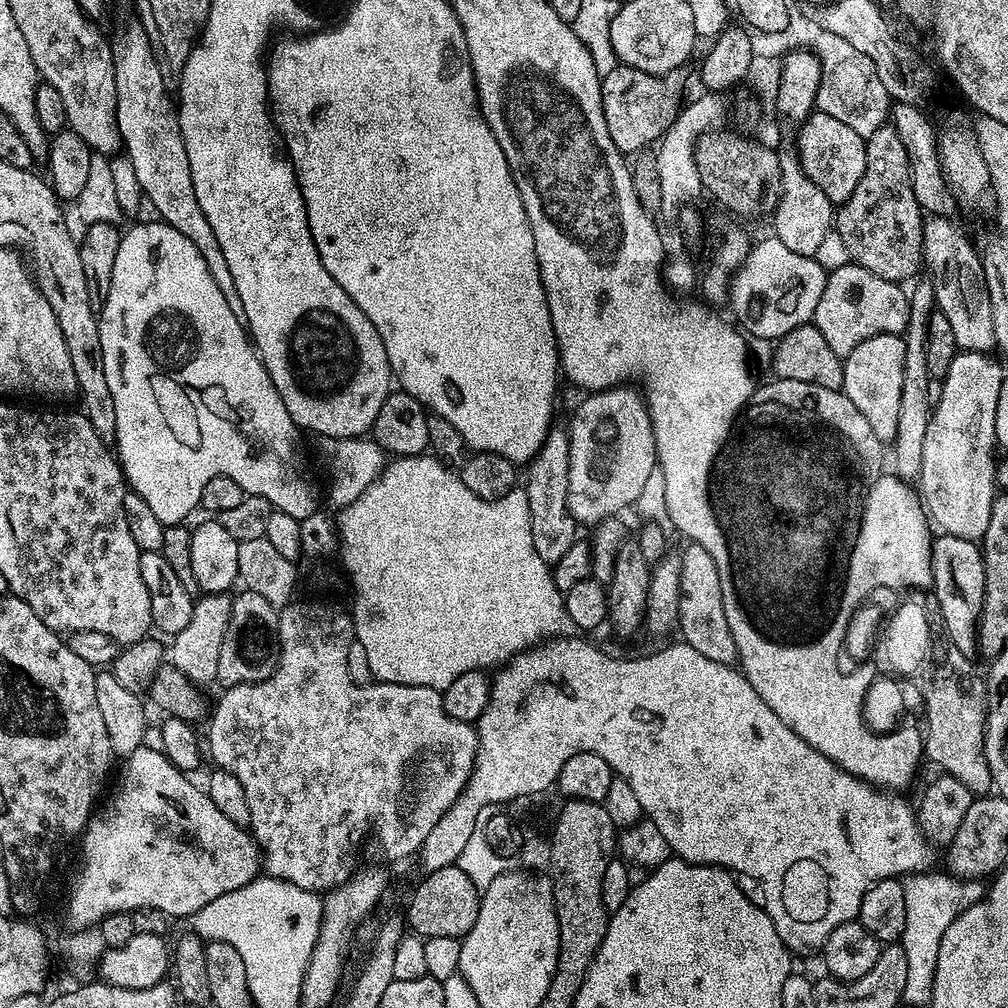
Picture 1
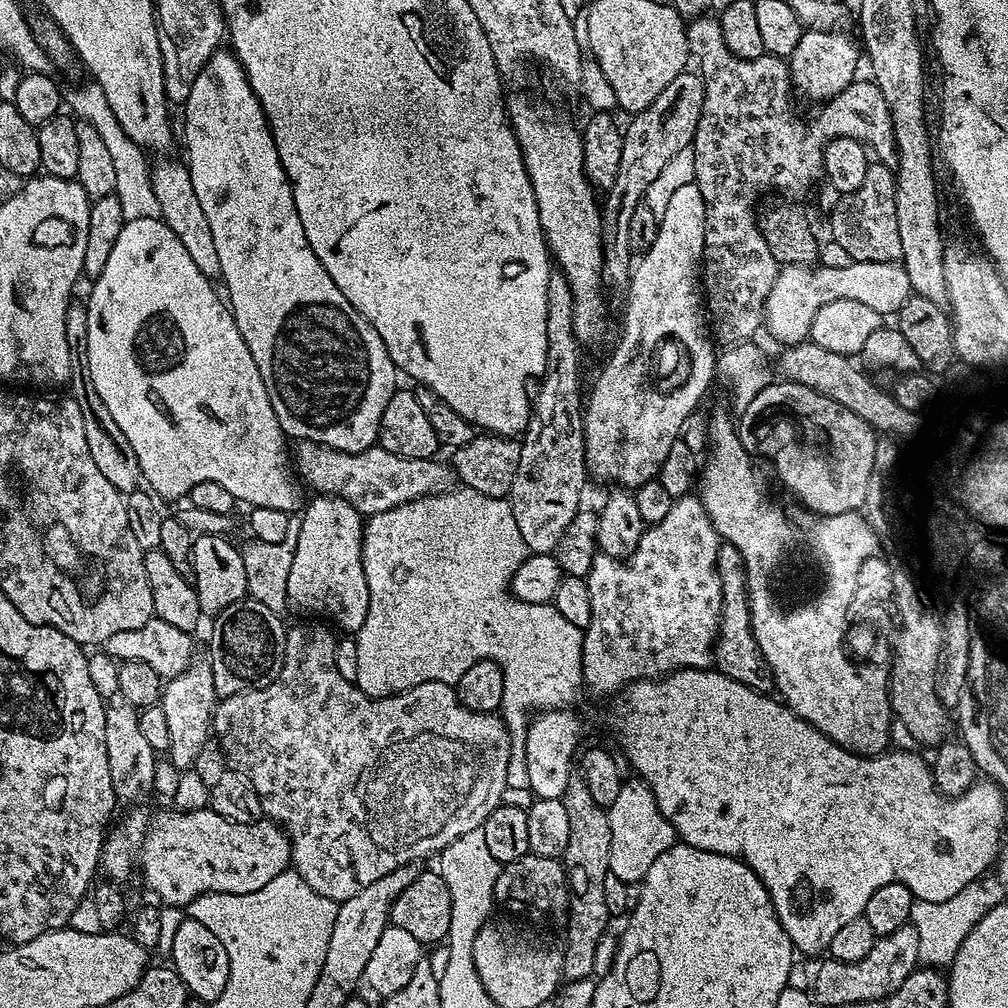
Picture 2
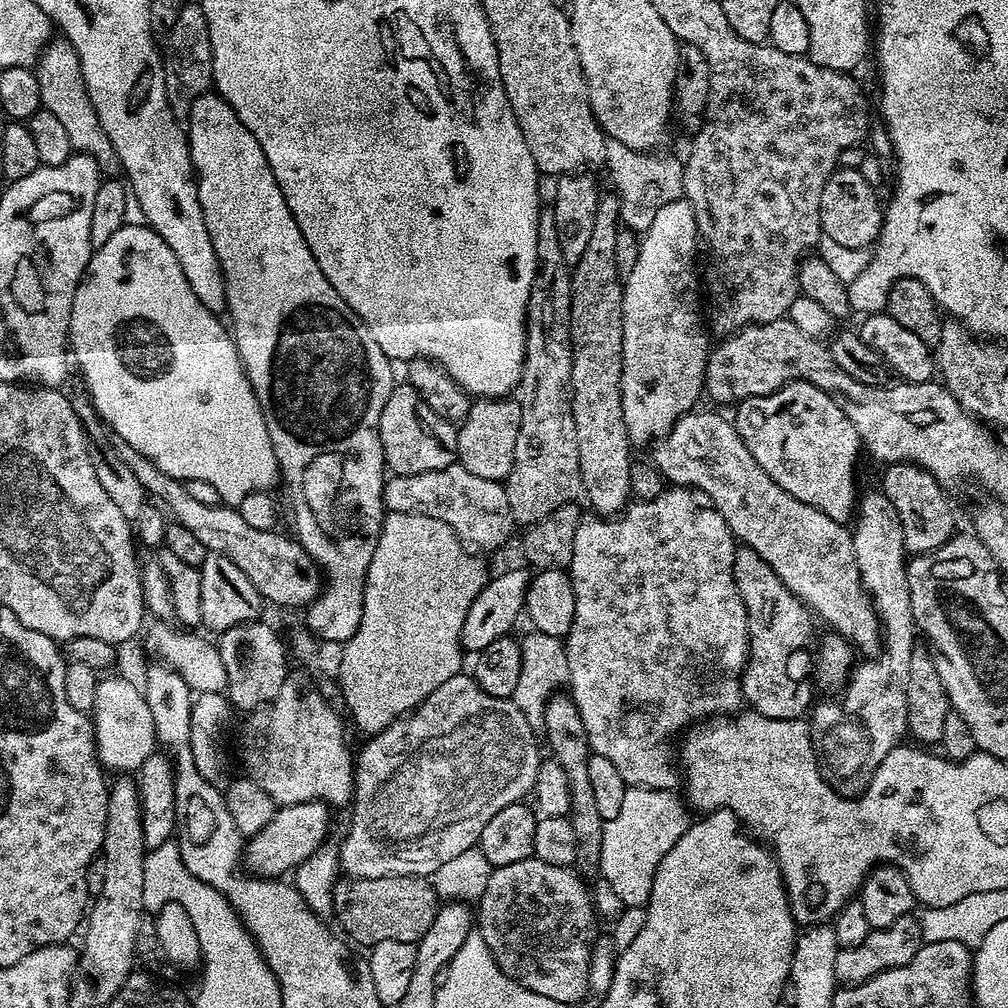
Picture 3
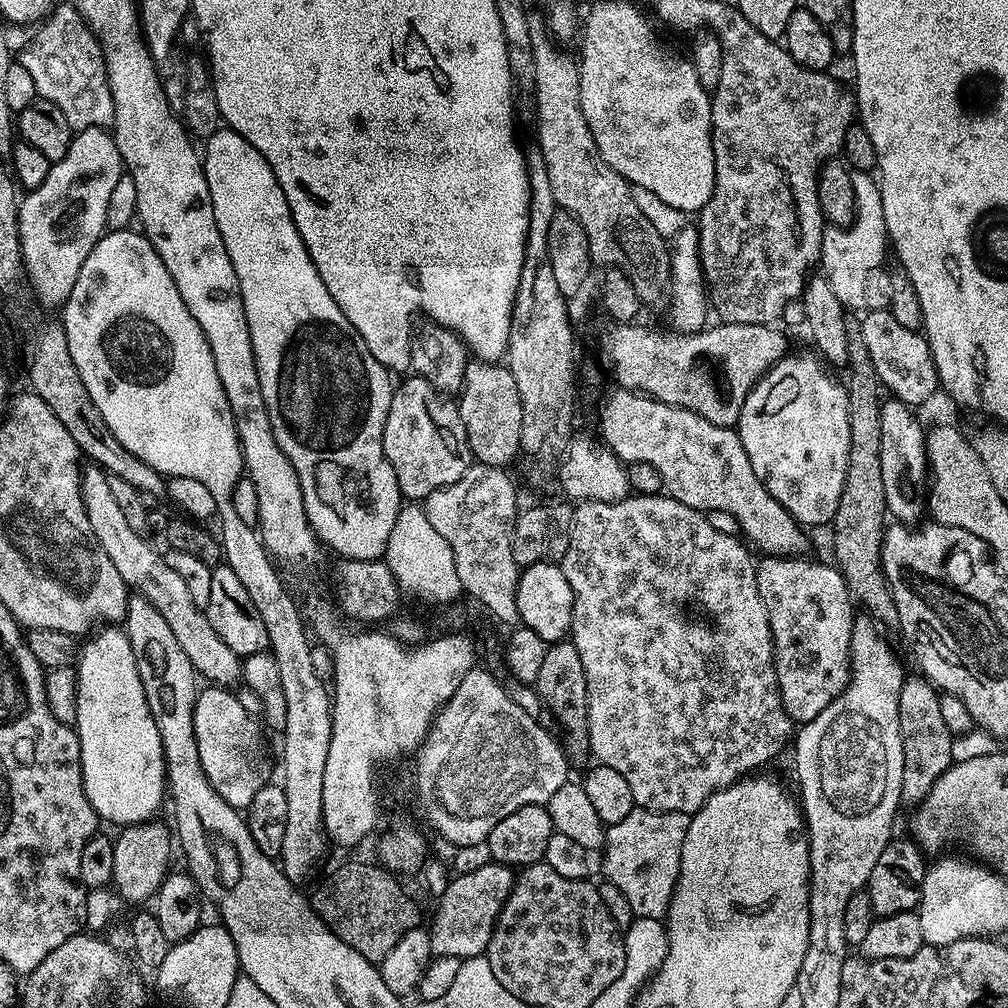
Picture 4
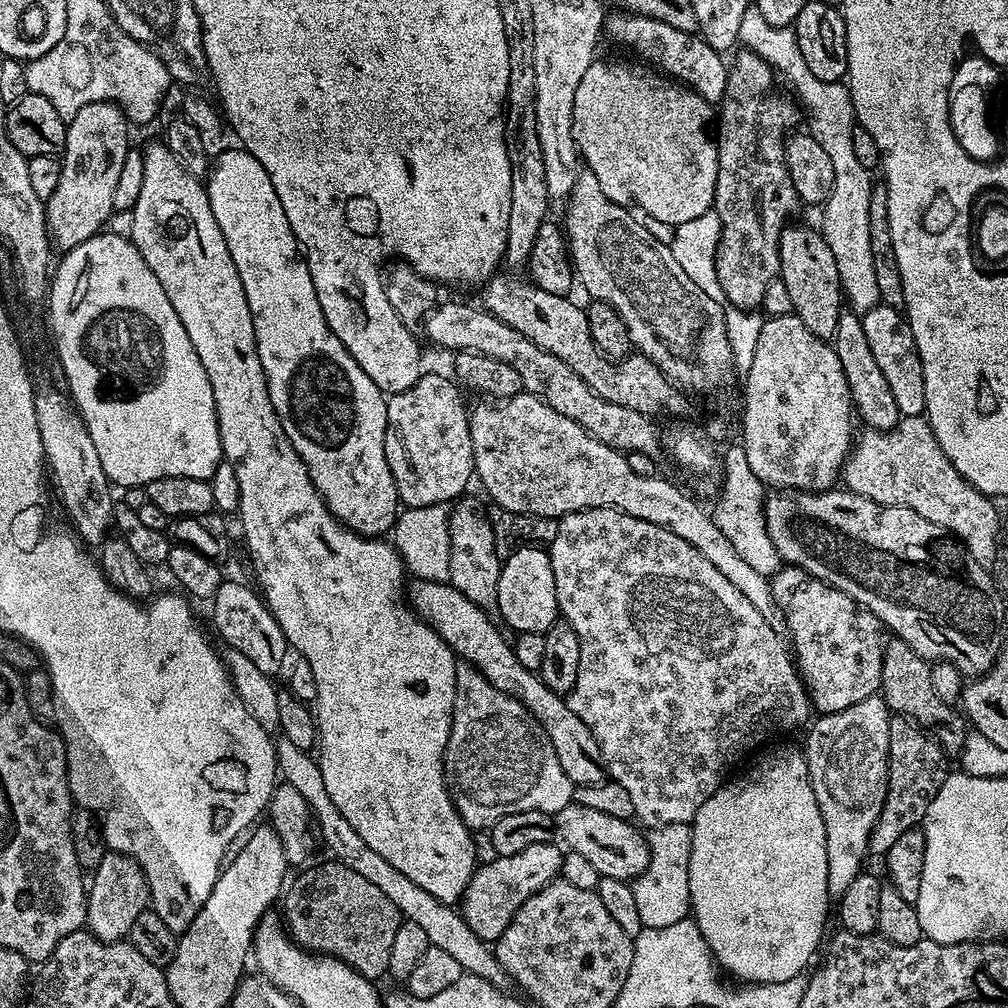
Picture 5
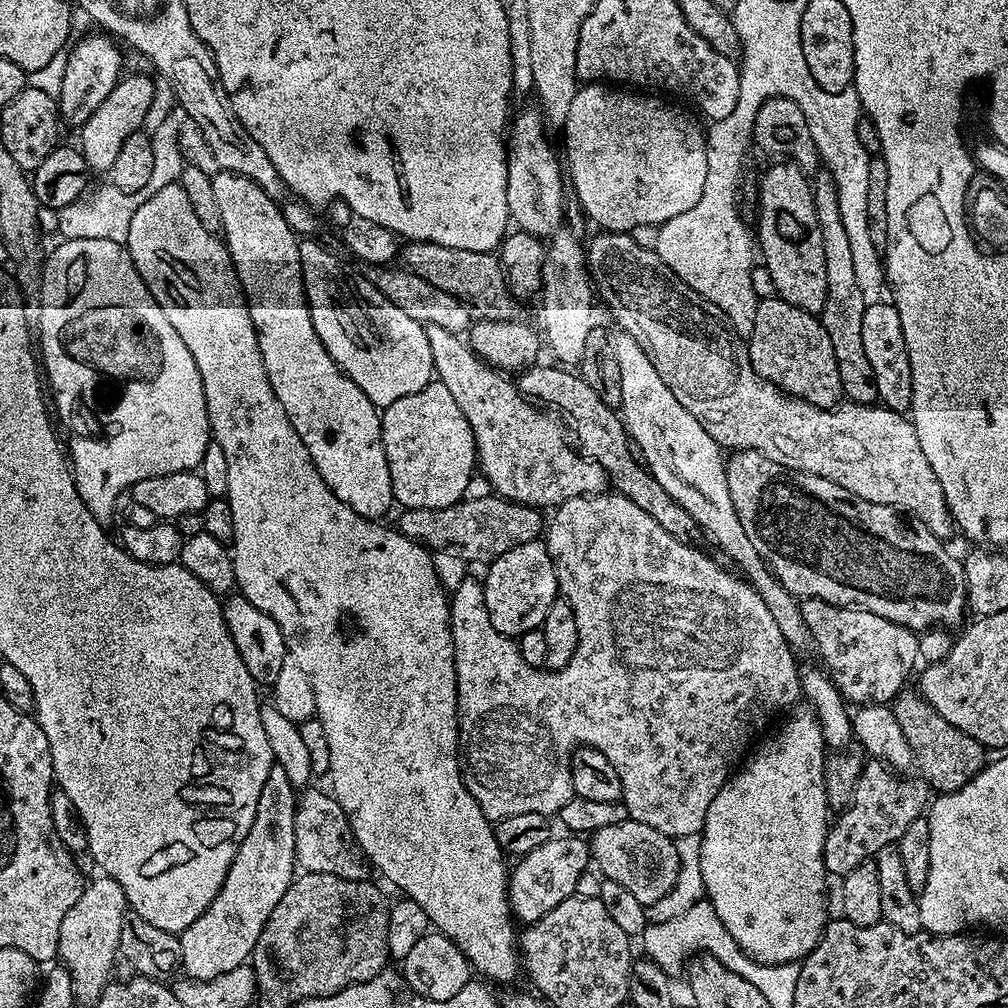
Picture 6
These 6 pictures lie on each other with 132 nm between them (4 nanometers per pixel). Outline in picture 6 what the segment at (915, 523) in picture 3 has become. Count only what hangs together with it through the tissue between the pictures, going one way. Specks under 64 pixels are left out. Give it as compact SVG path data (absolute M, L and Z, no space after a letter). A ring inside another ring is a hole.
M820 170L811 181L814 210L818 214L818 226L822 230L822 250L826 250L826 306L818 314L826 334L830 334L830 346L834 346L834 358L838 362L838 378L842 382L842 393L853 404L877 403L874 370L866 359L862 343L862 314L868 308L858 278L854 271L854 257L846 226L842 226L842 214L838 211L838 186L831 172Z

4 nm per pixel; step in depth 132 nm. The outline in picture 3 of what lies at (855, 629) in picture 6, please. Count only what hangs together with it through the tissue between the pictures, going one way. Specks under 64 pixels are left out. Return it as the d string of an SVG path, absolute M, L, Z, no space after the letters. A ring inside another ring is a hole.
M737 547L732 569L748 615L748 665L741 678L743 703L766 718L798 720L807 717L814 704L814 652L808 649L812 639L813 644L817 639L812 629L813 613L754 550Z

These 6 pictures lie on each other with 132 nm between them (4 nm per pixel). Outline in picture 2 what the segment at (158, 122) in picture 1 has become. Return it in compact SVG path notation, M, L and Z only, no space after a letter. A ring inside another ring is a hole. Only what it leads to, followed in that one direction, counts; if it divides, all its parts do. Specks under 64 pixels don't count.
M187 163L160 164L150 172L154 198L158 200L161 214L159 219L164 221L174 234L178 234L178 242L186 246L190 258L204 277L215 281L220 274L218 250L214 246L214 234L210 234L210 222L206 222L206 214L198 203L198 194L194 194L194 182L190 182Z

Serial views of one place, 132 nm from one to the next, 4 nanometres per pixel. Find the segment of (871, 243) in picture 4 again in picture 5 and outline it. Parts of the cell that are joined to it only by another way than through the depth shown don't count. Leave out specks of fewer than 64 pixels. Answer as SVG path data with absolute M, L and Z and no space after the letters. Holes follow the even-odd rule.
M749 10L742 18L739 43L747 51L762 57L773 73L779 79L781 76L796 91L794 96L806 117L806 124L808 120L807 131L814 138L814 142L818 142L818 146L822 146L822 150L826 150L826 155L830 157L830 163L834 166L834 190L830 190L827 200L822 205L824 217L821 218L820 224L818 223L818 228L824 237L826 246L830 246L830 254L834 254L834 262L838 262L838 278L847 307L857 314L868 312L875 304L880 303L878 281L874 275L874 257L870 255L870 194L874 177L866 166L859 164L857 156L854 155L854 130L858 125L848 85L844 82L827 84L814 78L814 74L810 74L810 66L806 66L806 58L802 58L802 50L798 50L795 27L770 26L770 22L766 22L766 18L762 18L762 14L758 14L754 10Z

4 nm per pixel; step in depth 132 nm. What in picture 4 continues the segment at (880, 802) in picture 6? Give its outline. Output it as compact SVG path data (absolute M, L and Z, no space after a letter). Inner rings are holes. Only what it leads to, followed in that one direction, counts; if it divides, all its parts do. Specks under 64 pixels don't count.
M922 674L909 675L902 686L902 694L898 694L898 726L902 734L902 790L900 791L901 805L915 806L921 804L932 794L932 787L946 774L948 767L953 764L951 744L954 739L950 730L946 730L946 722L942 719L941 693Z

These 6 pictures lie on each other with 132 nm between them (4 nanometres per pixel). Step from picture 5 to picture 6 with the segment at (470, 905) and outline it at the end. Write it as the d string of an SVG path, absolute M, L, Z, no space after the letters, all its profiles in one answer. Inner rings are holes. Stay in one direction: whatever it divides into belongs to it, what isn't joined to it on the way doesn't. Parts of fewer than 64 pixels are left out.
M556 834L552 839L542 842L542 846L517 859L516 869L511 869L508 878L508 906L513 917L521 925L534 923L538 918L542 918L542 914L554 910L558 902L574 895L578 878L589 871L589 841L576 834L563 835Z

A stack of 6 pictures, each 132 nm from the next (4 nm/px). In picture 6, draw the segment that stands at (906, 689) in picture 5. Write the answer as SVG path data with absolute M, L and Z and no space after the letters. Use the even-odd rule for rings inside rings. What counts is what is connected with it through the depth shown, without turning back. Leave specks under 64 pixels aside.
M905 690L891 704L898 725L912 750L913 759L918 766L919 775L928 781L936 792L953 792L970 781L981 771L986 763L986 749L983 744L956 726L952 726L928 702L919 691Z

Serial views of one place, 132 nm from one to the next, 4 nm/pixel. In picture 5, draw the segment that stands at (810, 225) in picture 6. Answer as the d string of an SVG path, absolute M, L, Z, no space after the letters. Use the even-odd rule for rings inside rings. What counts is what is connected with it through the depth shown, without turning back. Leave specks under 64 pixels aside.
M789 223L780 235L780 275L779 280L786 282L790 293L792 311L802 318L802 326L810 330L819 340L828 342L838 330L838 318L845 307L846 299L838 278L838 262L830 254L823 235L815 227L807 228L804 224Z

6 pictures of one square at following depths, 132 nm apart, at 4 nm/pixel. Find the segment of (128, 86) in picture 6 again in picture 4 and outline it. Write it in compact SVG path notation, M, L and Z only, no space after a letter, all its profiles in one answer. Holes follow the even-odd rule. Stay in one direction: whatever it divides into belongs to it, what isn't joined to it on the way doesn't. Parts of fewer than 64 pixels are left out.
M81 128L73 135L70 150L66 150L66 158L53 163L50 174L46 174L46 182L31 189L25 195L28 197L19 201L18 230L22 242L24 270L31 295L41 305L63 306L68 300L70 290L74 290L74 282L78 282L78 270L82 270L82 262L90 258L90 250L94 250L94 246L108 228L106 206L110 203L114 185L118 183L118 178L124 171L124 161L118 154L116 137L111 131L102 128Z

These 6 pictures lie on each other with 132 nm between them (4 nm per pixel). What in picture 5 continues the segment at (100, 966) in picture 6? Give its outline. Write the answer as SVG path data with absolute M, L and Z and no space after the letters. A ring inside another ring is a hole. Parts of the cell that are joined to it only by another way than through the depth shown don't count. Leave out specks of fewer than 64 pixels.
M111 850L105 851L102 862L98 862L98 866L91 873L86 895L88 897L87 931L97 940L104 940L107 944L115 940L123 941L130 926L134 926L134 918L138 918L138 914L142 914L150 904L148 883L138 862L121 852Z

